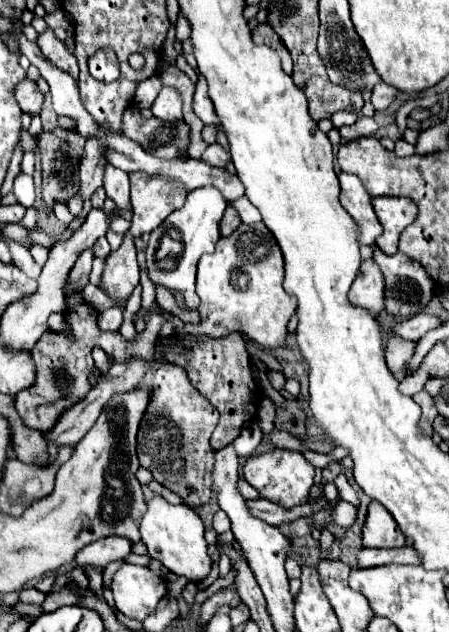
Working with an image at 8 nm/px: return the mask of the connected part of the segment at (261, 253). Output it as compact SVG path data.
M263 222L241 224L231 236L221 238L217 242L217 248L213 254L207 254L199 260L197 294L201 298L201 304L199 304L201 322L175 328L171 338L185 336L185 334L191 334L191 336L203 334L209 338L225 338L231 332L241 332L263 348L279 348L285 342L287 324L289 324L289 320L297 308L295 296L291 296L283 290L283 254L279 250L279 244L273 238L271 230Z

